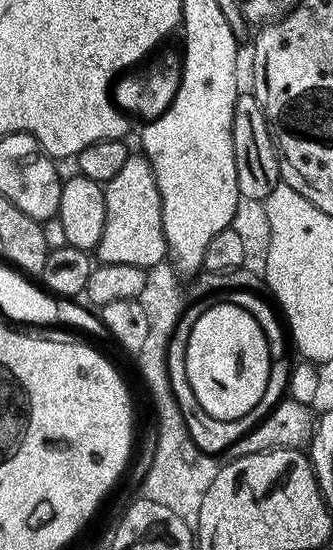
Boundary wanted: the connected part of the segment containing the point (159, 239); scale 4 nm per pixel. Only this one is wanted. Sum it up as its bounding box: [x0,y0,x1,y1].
[96,154,168,270]

